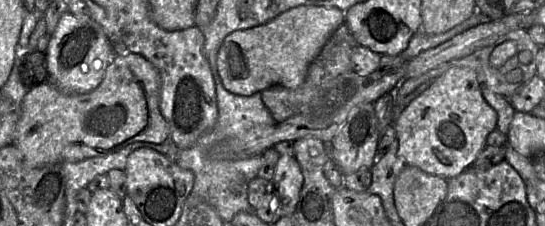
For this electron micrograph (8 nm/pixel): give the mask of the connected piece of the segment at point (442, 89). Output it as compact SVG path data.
M451 67L415 98L396 120L398 155L406 165L447 179L459 175L487 145L488 134L497 127L497 112L485 100L474 70Z

